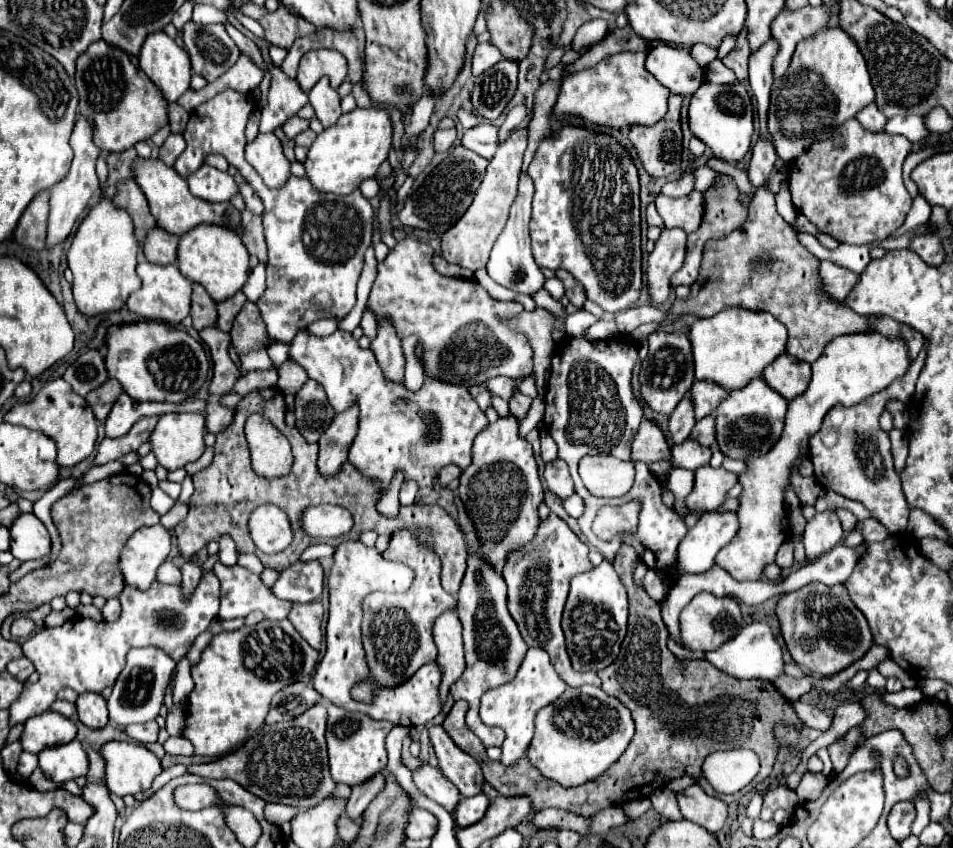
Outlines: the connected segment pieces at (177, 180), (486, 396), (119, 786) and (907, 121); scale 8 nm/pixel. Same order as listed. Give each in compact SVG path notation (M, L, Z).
M136 160L134 166L134 178L138 180L140 188L146 192L150 212L156 218L158 226L164 228L166 232L172 232L176 236L182 236L196 228L198 224L216 224L224 226L228 230L234 230L238 236L242 236L242 212L236 210L230 202L222 204L212 204L202 198L196 198L190 194L186 178L182 178L174 168L166 166L162 160Z
M484 384L472 386L472 388L470 388L470 394L472 394L472 398L478 402L478 406L480 406L482 410L486 410L486 408L490 406L490 392L486 390Z
M108 742L102 748L102 756L106 760L106 784L108 790L116 796L136 796L152 786L152 780L162 772L160 760L142 744L132 742Z
M892 116L886 122L884 128L888 134L900 134L906 136L910 142L920 142L922 138L926 138L930 132L924 126L924 118L922 116Z

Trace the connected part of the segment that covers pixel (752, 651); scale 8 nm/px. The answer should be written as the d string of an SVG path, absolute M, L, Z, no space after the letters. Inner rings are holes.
M754 622L746 628L742 628L734 638L724 642L720 648L706 654L706 660L720 668L722 672L734 676L734 678L762 678L762 680L774 680L784 672L784 660L780 644L774 640L770 628L762 622Z

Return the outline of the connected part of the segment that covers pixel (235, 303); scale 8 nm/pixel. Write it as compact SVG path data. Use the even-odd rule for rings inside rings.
M238 292L236 296L232 296L232 298L216 304L216 310L218 310L218 322L216 322L216 326L218 326L222 332L230 332L232 320L234 320L236 312L240 312L240 308L244 306L244 300L246 300L244 292Z

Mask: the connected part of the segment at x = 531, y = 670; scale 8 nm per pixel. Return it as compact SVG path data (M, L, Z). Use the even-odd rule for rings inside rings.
M528 648L516 676L508 684L502 684L500 688L492 688L482 696L480 718L484 720L484 724L500 726L506 732L506 740L502 744L502 760L500 760L502 764L512 766L516 760L520 760L526 754L526 748L534 736L536 712L558 700L564 690L566 690L564 680L560 680L560 676L552 668L548 654L542 648Z

